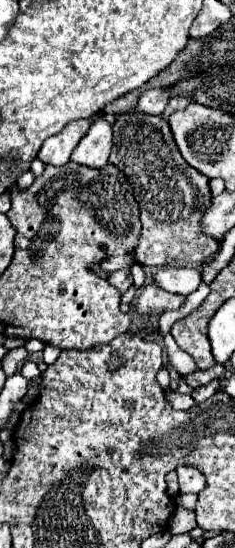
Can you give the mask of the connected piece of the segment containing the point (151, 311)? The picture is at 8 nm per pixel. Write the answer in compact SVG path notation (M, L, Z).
M147 283L139 289L139 297L135 301L135 311L143 317L159 315L167 309L179 309L185 303L185 295L175 295L169 291L163 291L157 283Z

